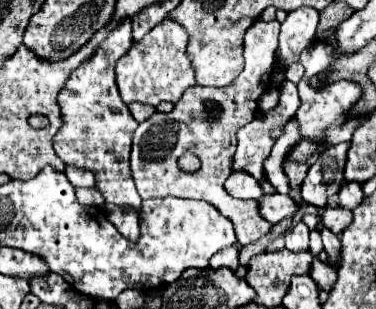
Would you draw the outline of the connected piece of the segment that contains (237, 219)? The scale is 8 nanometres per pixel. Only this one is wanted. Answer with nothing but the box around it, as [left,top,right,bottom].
[131,19,279,245]

